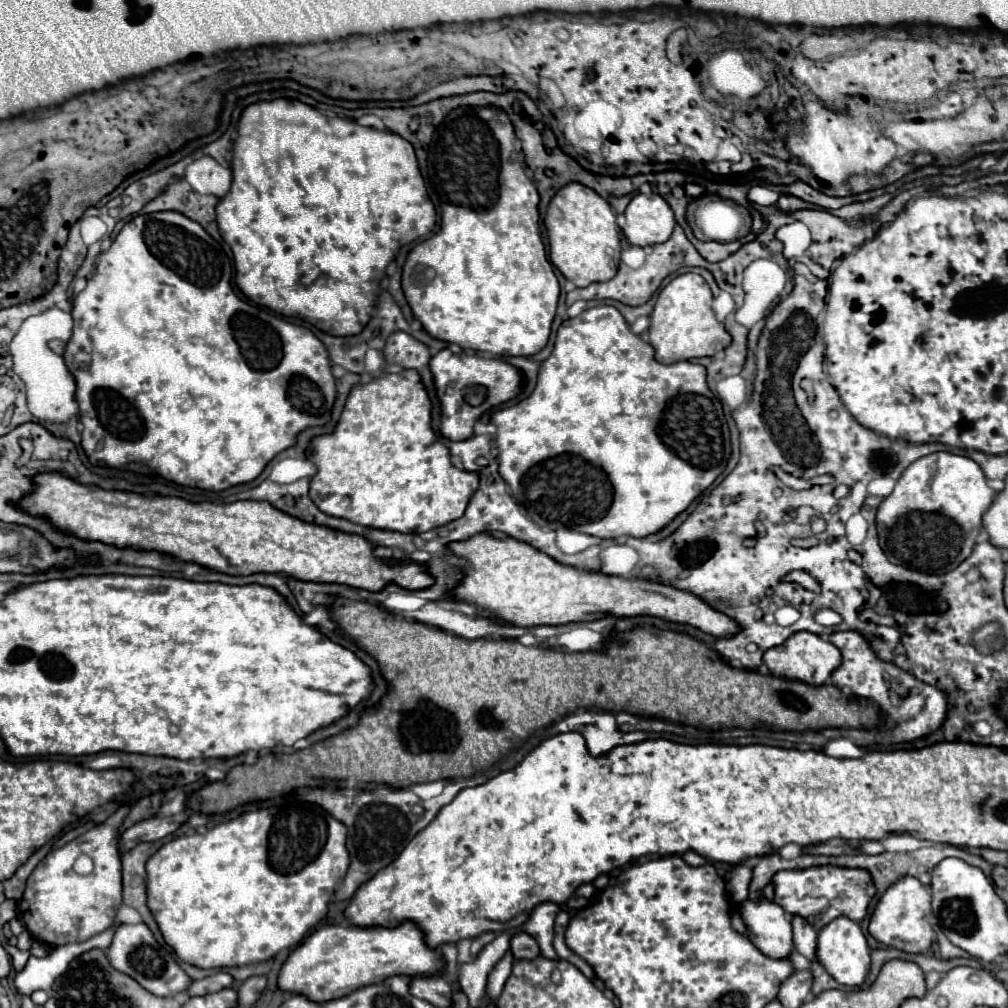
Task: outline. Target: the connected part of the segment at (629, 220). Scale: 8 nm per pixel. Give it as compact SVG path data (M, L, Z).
M636 194L624 214L628 242L642 248L666 242L676 226L674 212L660 194Z

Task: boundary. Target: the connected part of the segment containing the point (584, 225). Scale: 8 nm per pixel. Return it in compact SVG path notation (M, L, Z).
M570 182L562 186L548 204L544 226L550 244L550 262L566 280L584 288L592 282L606 282L616 276L620 264L620 232L610 204L592 188Z

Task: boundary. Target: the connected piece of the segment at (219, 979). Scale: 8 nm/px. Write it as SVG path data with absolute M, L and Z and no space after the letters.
M216 972L212 976L206 976L202 980L196 980L192 982L192 986L188 988L188 996L192 994L210 994L210 992L216 992L216 990L222 990L222 988L228 988L234 984L234 978L228 974L228 972Z

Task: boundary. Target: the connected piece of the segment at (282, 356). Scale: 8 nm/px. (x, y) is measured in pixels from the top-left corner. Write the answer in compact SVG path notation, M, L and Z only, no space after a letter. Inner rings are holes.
M174 210L134 216L130 222L124 224L110 248L106 252L100 252L96 270L88 278L86 288L78 292L72 300L74 330L64 350L64 362L68 370L74 368L72 376L76 380L76 402L80 408L78 416L82 422L82 448L92 464L124 468L126 462L128 470L158 476L162 474L166 480L172 480L182 486L196 486L220 492L234 484L252 482L256 476L260 476L264 466L278 452L290 448L296 442L298 432L302 432L304 428L322 426L330 422L336 386L324 344L314 336L312 330L280 320L274 312L238 298L234 294L230 278L232 268L222 246L198 222Z

